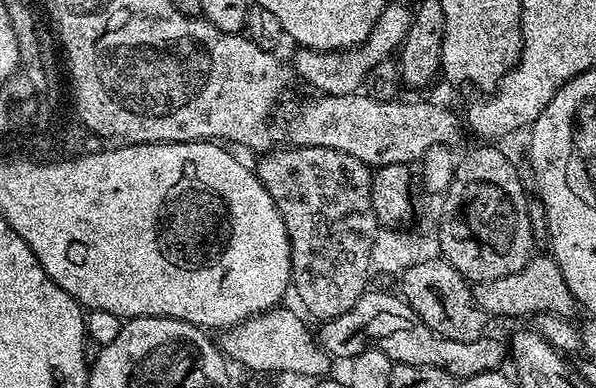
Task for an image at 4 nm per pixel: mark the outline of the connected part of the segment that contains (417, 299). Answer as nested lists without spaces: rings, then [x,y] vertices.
[[[442,258],[418,263],[400,275],[400,293],[407,304],[430,329],[441,337],[457,342],[473,342],[486,335],[489,318],[475,300],[470,283]]]

